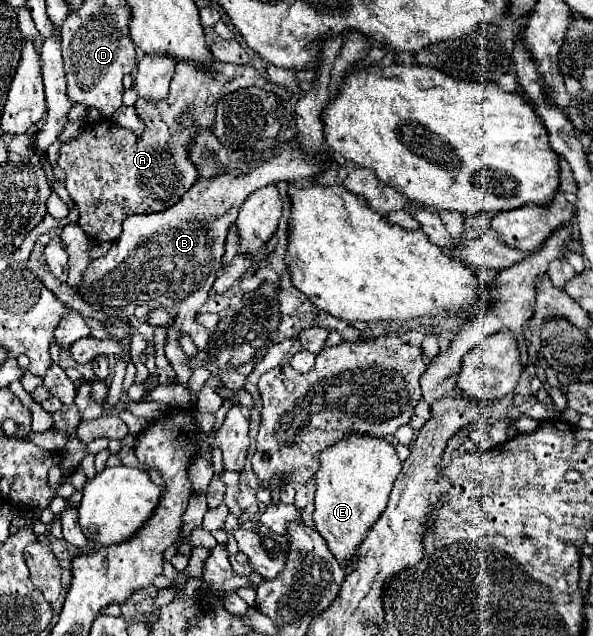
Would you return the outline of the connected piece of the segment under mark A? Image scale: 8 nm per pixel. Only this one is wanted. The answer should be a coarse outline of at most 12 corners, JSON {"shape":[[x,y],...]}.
{"shape":[[180,61],[140,135],[104,119],[58,165],[96,241],[198,179],[194,131],[224,95],[286,89],[252,65]]}

